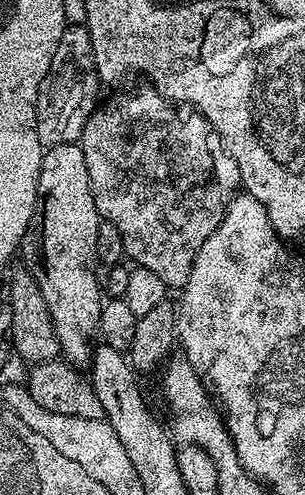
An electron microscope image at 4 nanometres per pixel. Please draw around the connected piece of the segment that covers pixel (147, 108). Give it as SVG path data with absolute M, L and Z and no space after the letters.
M145 85L146 87L134 87L131 91L122 91L119 95L114 95L106 103L106 108L96 109L88 117L84 125L84 133L80 140L80 146L84 153L84 161L88 165L88 177L90 178L90 188L92 197L96 201L96 209L99 216L105 222L116 225L120 229L120 237L124 241L124 252L127 256L134 258L133 262L144 269L152 269L160 281L168 289L181 289L188 285L188 277L192 277L192 265L196 261L196 253L200 253L200 245L216 233L220 221L224 221L228 205L233 201L236 192L240 187L238 177L238 166L236 161L226 150L226 144L222 141L222 136L204 116L198 114L194 109L179 109L171 100L167 99L157 87Z

